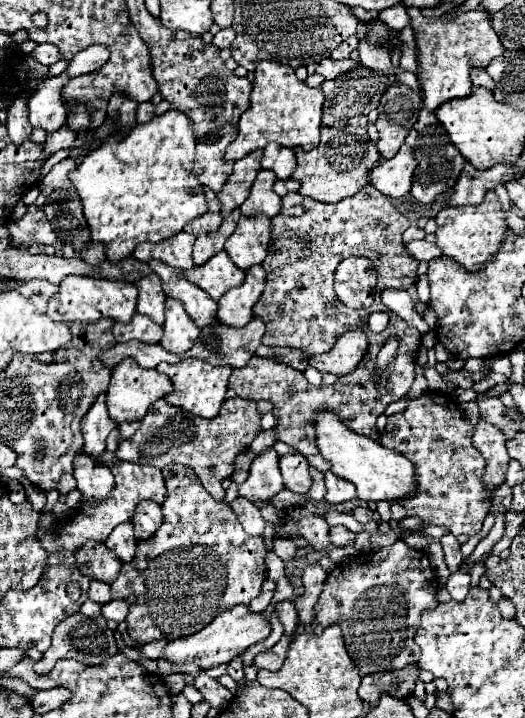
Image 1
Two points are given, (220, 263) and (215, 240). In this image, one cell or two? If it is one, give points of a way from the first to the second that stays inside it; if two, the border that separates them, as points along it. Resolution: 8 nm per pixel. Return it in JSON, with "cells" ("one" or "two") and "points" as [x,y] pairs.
{"cells":"two","points":[[195,267],[199,267],[200,265],[206,264],[206,261],[209,261],[213,256],[215,256],[215,254],[217,254],[217,252],[224,251]]}

